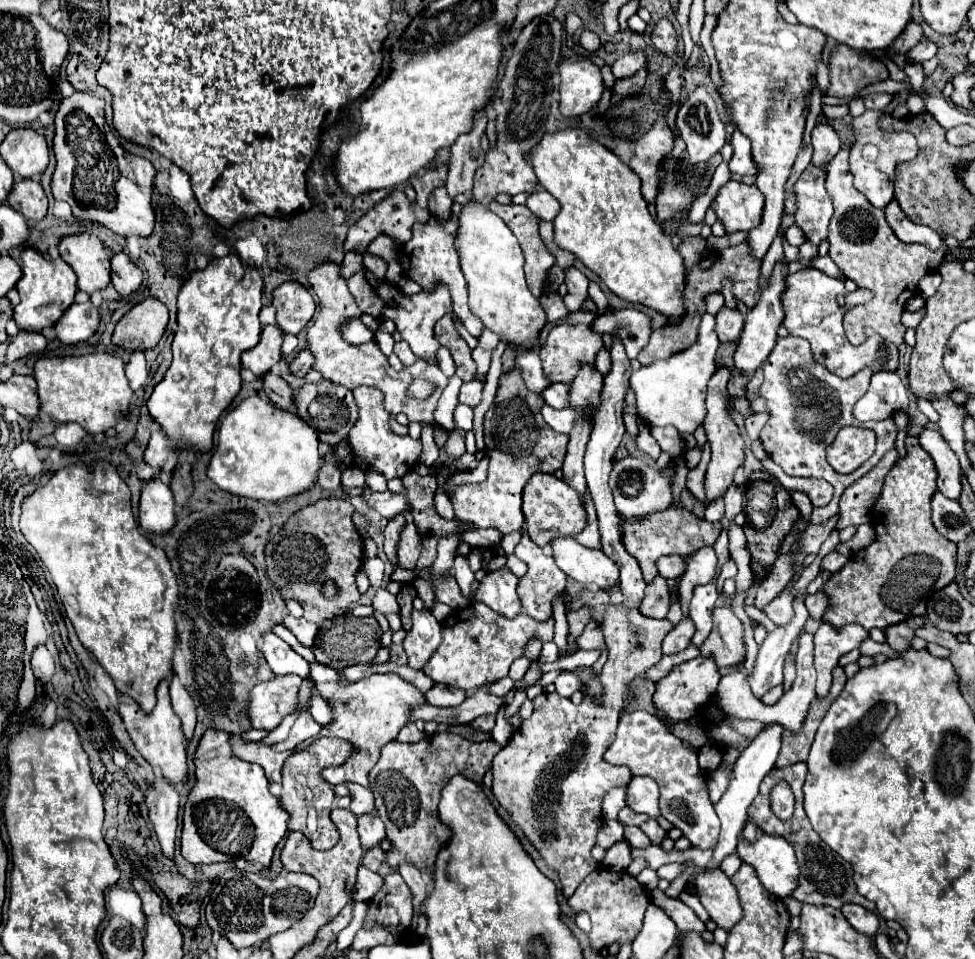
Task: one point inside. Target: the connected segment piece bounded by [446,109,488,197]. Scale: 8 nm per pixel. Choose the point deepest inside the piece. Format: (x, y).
(467, 154)

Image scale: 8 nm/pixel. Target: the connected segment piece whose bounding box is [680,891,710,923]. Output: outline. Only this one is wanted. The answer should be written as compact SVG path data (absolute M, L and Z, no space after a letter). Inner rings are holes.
M682 891L682 893L680 893L680 901L684 901L684 903L686 903L686 905L688 905L688 907L690 907L690 909L692 909L692 911L694 911L694 913L704 921L704 923L710 919L710 917L708 917L708 913L706 913L706 909L702 907L700 899L698 899L694 893Z

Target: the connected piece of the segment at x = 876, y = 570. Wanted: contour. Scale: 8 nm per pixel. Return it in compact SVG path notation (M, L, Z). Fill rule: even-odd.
M906 443L906 455L898 457L885 477L873 507L877 515L874 519L876 541L852 555L852 559L834 573L824 587L824 593L830 597L824 621L834 627L860 623L864 629L886 629L908 617L924 615L928 595L954 581L956 543L938 535L930 519L930 499L936 491L936 467L932 457L920 445Z

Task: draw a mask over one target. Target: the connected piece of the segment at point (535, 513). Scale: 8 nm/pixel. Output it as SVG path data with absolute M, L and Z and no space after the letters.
M536 473L534 479L530 479L522 493L522 511L526 517L526 529L530 539L538 547L550 545L554 539L564 535L578 535L586 527L586 511L582 507L580 497L572 487L568 487L562 479L546 473Z

